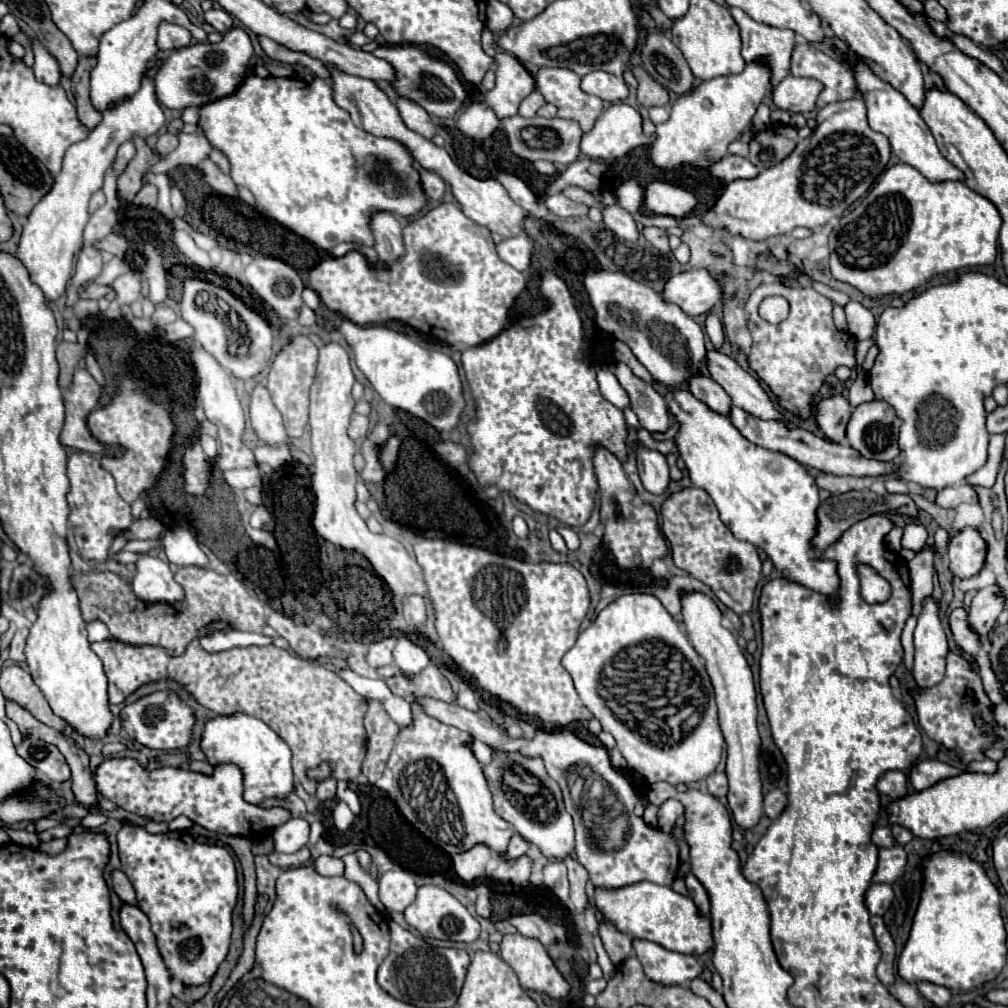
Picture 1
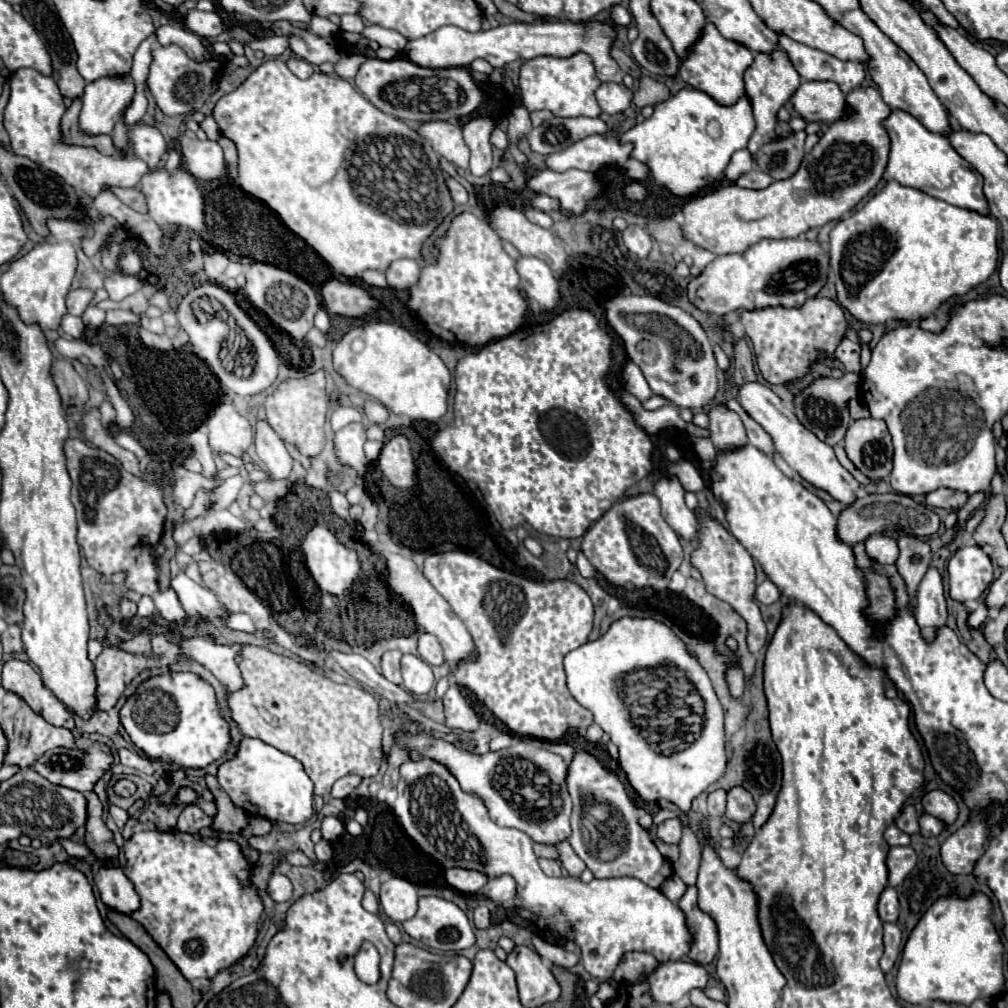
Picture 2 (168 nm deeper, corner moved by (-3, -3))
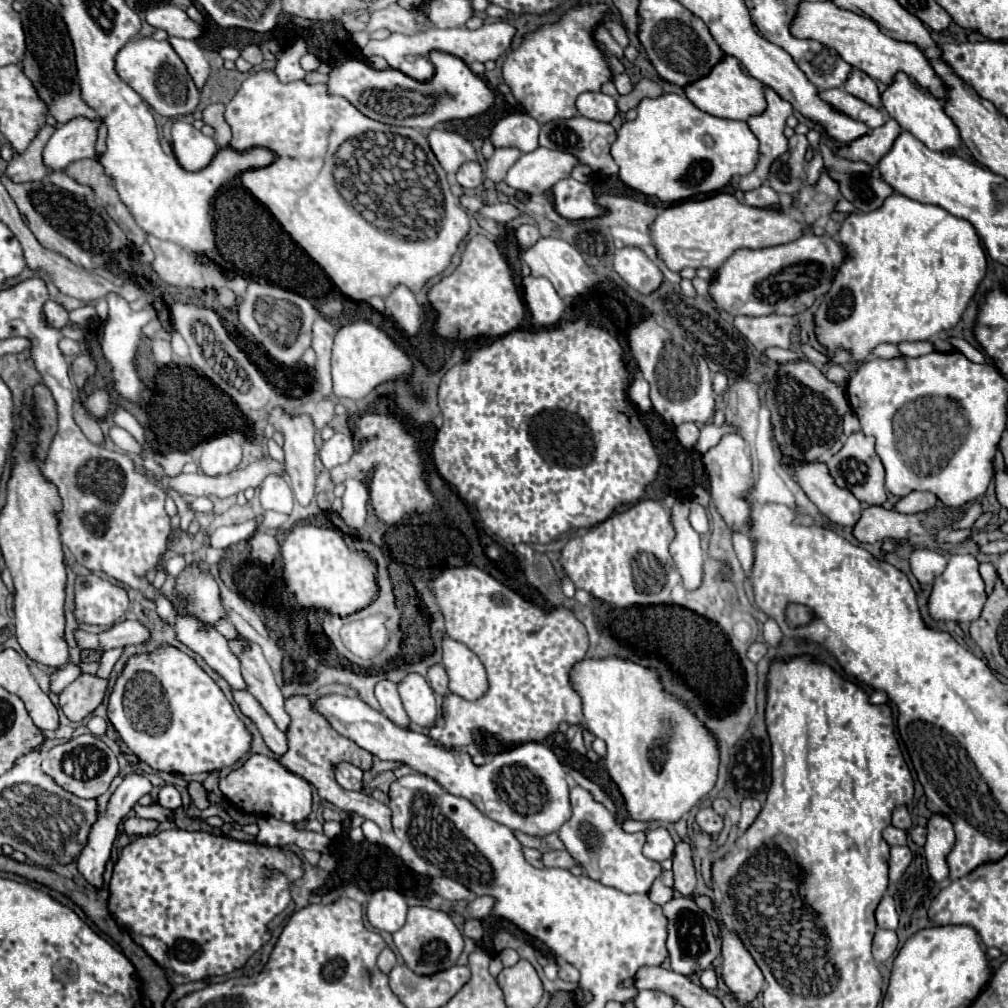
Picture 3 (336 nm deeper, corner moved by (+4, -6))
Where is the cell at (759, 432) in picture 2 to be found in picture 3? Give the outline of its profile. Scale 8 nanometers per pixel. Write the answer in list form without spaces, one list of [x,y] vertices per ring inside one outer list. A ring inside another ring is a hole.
[[[706,423],[700,427],[700,435],[698,435],[698,443],[696,443],[696,451],[704,453],[706,449],[716,446],[722,435],[736,431],[734,425],[714,425],[714,423]]]

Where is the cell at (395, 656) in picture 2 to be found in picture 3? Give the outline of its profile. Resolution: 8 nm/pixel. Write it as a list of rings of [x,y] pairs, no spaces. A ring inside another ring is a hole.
[[[382,679],[382,681],[376,683],[376,699],[380,701],[382,711],[384,711],[384,715],[386,715],[390,721],[394,721],[394,723],[400,725],[400,727],[408,727],[410,719],[408,719],[408,715],[406,715],[406,711],[404,711],[404,707],[402,707],[398,689],[396,689],[396,685],[394,685],[392,681]]]

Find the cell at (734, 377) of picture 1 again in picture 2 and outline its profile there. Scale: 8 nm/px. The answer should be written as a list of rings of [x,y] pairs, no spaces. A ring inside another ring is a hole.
[[[751,382],[751,384],[745,384],[741,386],[739,390],[739,402],[743,406],[743,410],[763,426],[763,430],[771,436],[773,444],[775,444],[775,450],[781,454],[781,458],[805,480],[809,482],[811,486],[815,488],[821,488],[825,490],[831,498],[835,498],[837,502],[849,506],[853,504],[855,500],[855,492],[859,488],[859,482],[851,476],[849,470],[845,470],[833,448],[821,440],[817,440],[817,436],[813,436],[813,432],[809,432],[799,420],[797,416],[793,414],[793,410],[785,408],[781,398],[769,388],[769,386],[763,386],[759,382]]]

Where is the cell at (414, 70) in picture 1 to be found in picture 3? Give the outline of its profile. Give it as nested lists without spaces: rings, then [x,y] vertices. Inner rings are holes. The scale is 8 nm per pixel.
[[[436,51],[436,73],[428,81],[416,81],[398,69],[378,71],[364,61],[350,59],[330,71],[328,89],[332,95],[342,95],[348,99],[370,119],[424,131],[444,121],[480,115],[494,103],[494,93],[482,77],[474,75],[462,59],[440,51]]]

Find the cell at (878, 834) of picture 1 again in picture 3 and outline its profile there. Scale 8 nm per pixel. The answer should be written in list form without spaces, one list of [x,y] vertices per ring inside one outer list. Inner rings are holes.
[[[892,825],[882,831],[882,837],[884,837],[884,841],[886,841],[888,845],[906,845],[906,831],[896,829],[896,827],[892,827]]]

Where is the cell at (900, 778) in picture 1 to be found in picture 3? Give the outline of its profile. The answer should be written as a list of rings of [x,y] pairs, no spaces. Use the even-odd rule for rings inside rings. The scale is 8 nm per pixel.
[[[906,807],[894,809],[894,813],[892,813],[892,825],[898,827],[898,829],[904,829],[904,831],[910,829],[912,821],[910,821],[910,813],[906,811]]]

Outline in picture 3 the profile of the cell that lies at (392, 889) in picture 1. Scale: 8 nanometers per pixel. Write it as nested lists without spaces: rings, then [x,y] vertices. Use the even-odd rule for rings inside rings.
[[[384,887],[384,889],[378,889],[372,893],[366,913],[368,913],[368,921],[372,923],[374,929],[394,933],[406,923],[408,909],[404,893]]]

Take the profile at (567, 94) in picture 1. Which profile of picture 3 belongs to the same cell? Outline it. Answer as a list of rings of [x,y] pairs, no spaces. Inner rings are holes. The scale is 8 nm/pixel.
[[[580,5],[564,13],[558,23],[526,35],[522,45],[508,53],[502,73],[514,99],[538,123],[554,119],[570,119],[578,115],[576,97],[584,91],[598,91],[602,83],[612,79],[606,57],[592,39],[592,29],[608,13],[606,5]]]

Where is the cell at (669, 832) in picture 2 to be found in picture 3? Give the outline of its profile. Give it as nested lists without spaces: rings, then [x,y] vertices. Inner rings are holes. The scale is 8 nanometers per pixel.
[[[654,827],[646,831],[646,843],[644,843],[644,855],[652,861],[664,861],[672,857],[674,851],[674,839],[664,827]]]

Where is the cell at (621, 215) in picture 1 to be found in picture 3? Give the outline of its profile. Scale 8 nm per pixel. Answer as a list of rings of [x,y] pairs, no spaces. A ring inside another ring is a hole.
[[[622,247],[614,253],[616,273],[636,291],[652,293],[662,283],[660,269],[638,247]]]

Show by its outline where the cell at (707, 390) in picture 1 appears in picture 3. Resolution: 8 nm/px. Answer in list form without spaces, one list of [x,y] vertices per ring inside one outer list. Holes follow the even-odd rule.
[[[728,433],[720,439],[720,443],[716,447],[708,449],[702,455],[702,461],[710,473],[710,485],[712,485],[710,493],[714,497],[720,517],[724,519],[724,523],[728,525],[730,531],[742,531],[742,533],[748,531],[746,519],[750,515],[750,505],[746,503],[744,495],[750,489],[750,473],[752,473],[750,459],[746,457],[744,449],[746,449],[746,441],[738,433]]]

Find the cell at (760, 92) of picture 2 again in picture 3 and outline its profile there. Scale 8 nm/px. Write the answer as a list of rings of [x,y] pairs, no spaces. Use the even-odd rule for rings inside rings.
[[[764,87],[764,97],[766,97],[766,109],[748,119],[748,127],[758,137],[760,149],[756,169],[748,175],[738,177],[742,191],[760,187],[766,181],[766,171],[770,169],[770,163],[778,159],[782,151],[786,151],[788,143],[788,139],[784,137],[784,127],[786,119],[792,115],[792,105],[770,87]]]

